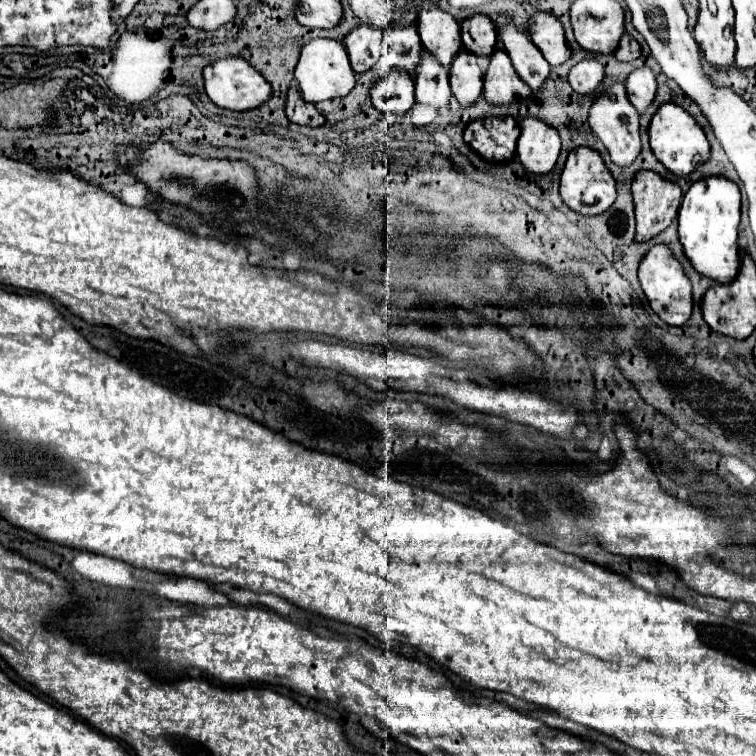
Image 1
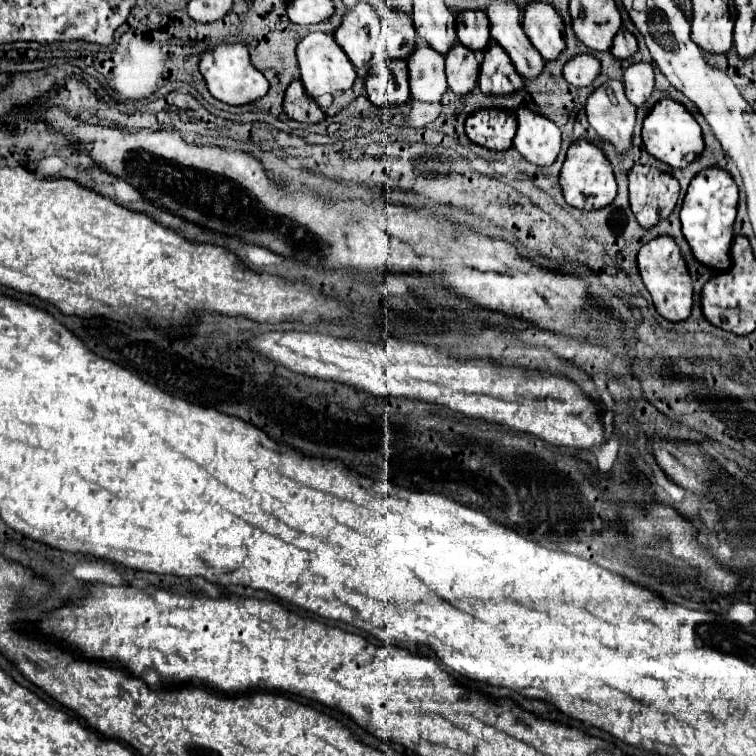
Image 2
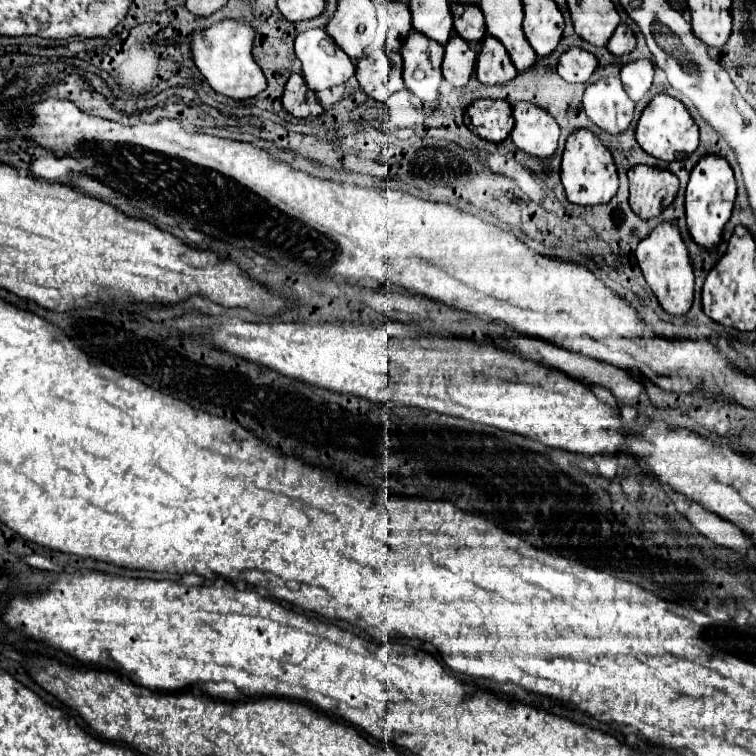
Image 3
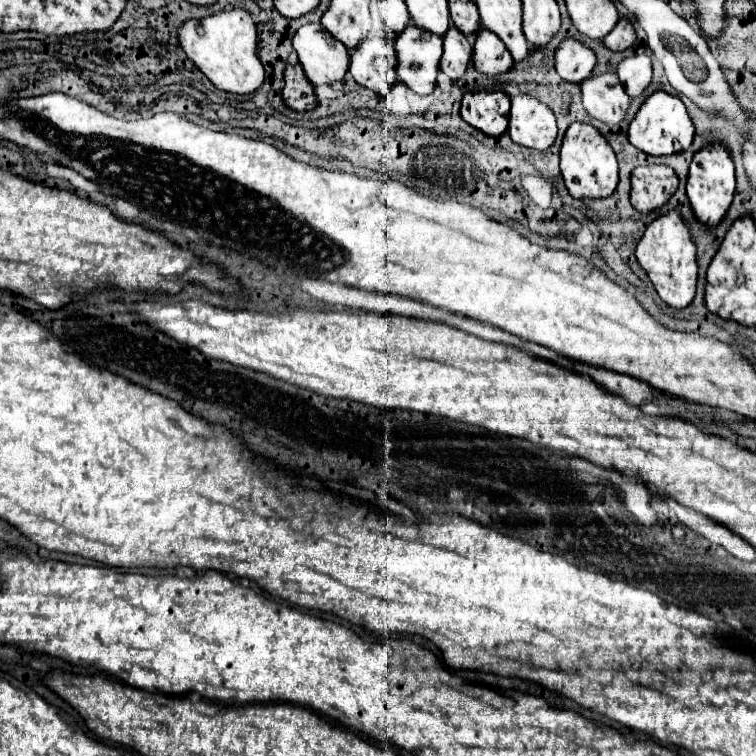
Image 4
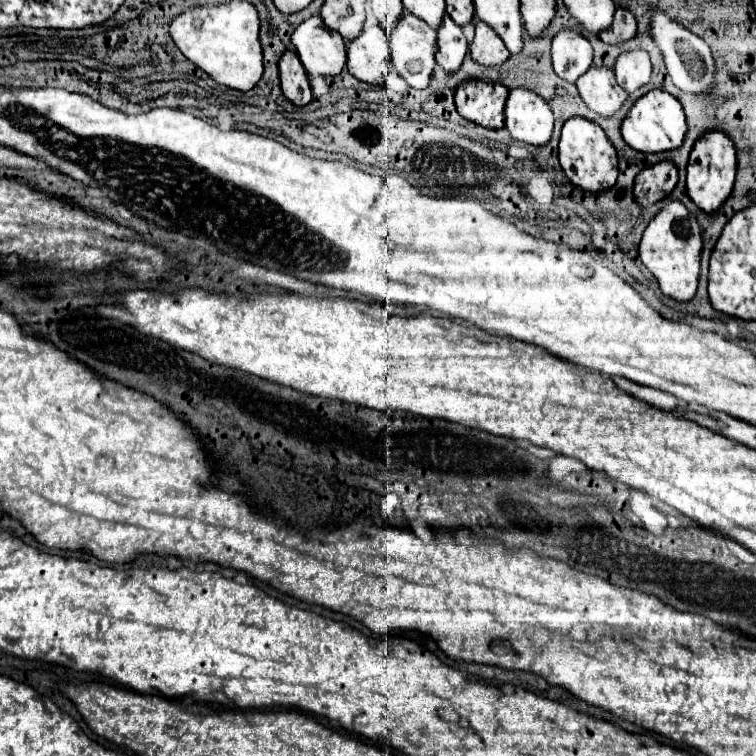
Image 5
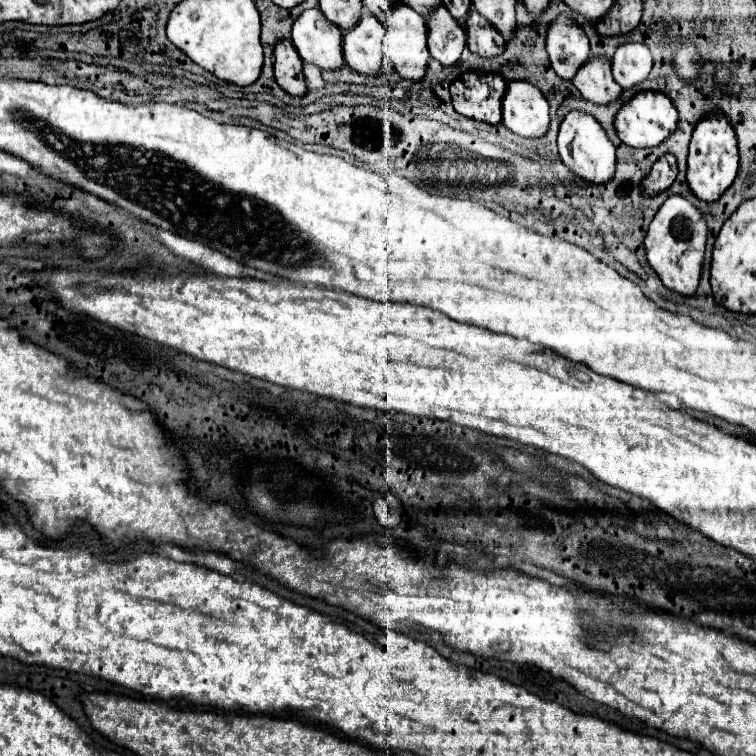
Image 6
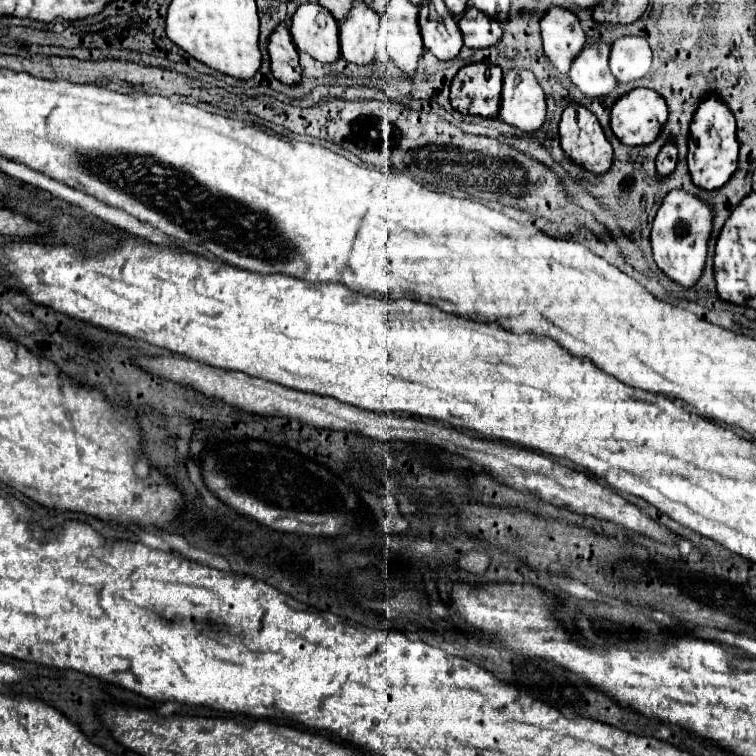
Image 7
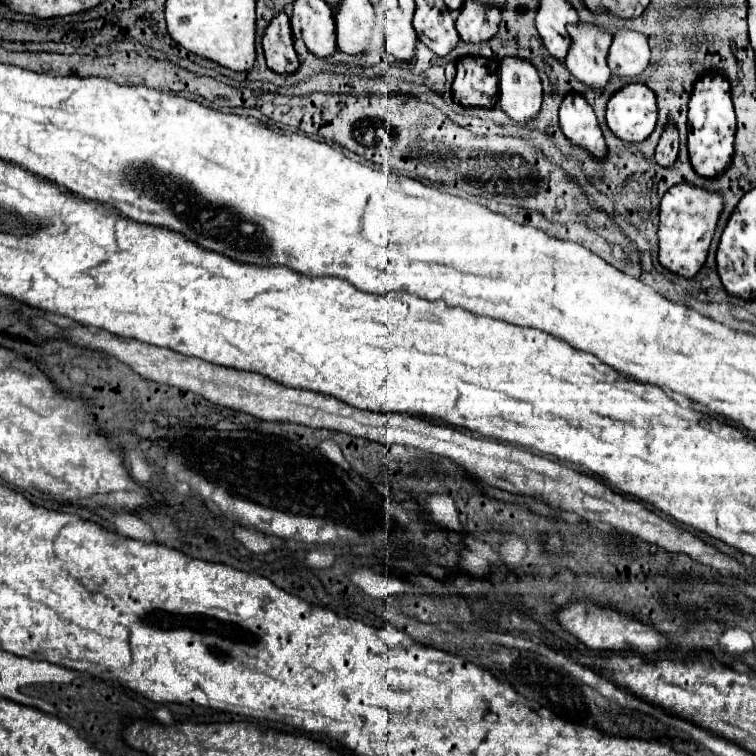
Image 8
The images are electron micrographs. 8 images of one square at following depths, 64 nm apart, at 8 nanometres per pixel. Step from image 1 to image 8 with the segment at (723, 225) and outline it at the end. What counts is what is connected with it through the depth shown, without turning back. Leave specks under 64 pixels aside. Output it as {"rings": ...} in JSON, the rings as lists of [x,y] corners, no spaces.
{"rings":[[[720,72],[700,74],[692,88],[692,96],[688,102],[688,154],[694,170],[704,178],[716,178],[730,164],[730,156],[734,152],[734,132],[736,132],[736,116],[732,108],[730,84],[720,76]]]}

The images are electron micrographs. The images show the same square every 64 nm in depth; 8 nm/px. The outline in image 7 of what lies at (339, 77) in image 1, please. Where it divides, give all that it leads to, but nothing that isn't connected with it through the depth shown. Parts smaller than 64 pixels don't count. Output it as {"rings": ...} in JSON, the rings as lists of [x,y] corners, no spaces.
{"rings":[[[306,2],[298,6],[292,16],[290,34],[298,48],[320,62],[334,62],[340,58],[338,22],[320,4]]]}

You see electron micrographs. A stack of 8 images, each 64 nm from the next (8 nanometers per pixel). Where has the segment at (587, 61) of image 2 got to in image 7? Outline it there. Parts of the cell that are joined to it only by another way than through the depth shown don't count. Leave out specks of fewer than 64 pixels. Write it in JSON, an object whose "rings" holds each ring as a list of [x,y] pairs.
{"rings":[[[550,4],[540,20],[540,30],[546,56],[552,60],[560,74],[568,76],[572,58],[586,42],[586,34],[582,32],[576,14],[570,8]]]}

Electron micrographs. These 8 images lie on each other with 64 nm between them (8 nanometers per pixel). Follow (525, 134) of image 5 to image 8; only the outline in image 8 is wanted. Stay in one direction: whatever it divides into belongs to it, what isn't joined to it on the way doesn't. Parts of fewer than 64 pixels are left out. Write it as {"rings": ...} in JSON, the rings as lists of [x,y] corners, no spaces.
{"rings":[[[510,56],[498,66],[498,104],[514,122],[534,120],[542,104],[542,82],[530,60]]]}

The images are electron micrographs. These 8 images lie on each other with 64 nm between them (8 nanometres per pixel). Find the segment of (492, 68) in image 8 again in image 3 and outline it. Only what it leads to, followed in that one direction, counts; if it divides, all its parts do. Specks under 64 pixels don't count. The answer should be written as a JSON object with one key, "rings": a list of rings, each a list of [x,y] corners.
{"rings":[[[476,100],[464,112],[464,124],[480,138],[502,142],[512,126],[512,106],[506,100]]]}

